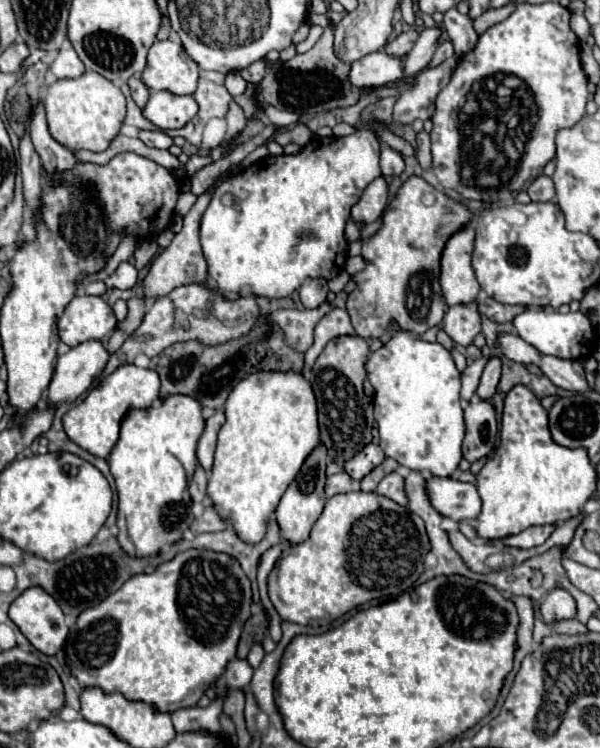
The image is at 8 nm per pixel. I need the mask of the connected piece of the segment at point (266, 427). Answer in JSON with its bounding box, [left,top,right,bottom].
[208,371,320,543]

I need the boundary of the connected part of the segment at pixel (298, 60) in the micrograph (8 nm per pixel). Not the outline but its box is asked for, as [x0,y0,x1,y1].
[260,27,360,115]

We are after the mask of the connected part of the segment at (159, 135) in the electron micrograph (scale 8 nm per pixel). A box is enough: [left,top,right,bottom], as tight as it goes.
[138,131,172,149]

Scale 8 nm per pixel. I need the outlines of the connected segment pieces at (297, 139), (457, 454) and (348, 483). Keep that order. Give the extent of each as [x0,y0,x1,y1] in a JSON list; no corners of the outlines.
[[276,123,314,147],[366,329,464,477],[326,473,356,497]]

